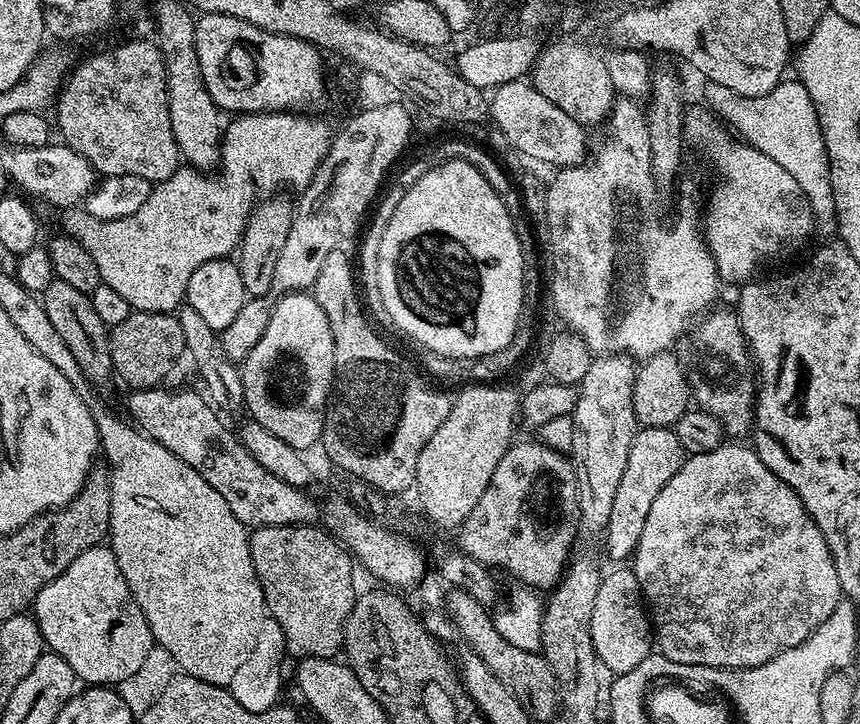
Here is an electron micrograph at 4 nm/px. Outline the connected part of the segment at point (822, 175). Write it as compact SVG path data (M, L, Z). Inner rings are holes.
M785 78L778 86L774 86L774 90L770 90L770 94L762 94L758 98L739 96L734 94L734 90L718 86L718 82L713 80L707 81L703 86L703 103L717 117L729 120L740 131L740 140L778 162L805 192L812 207L815 227L820 232L835 233L836 207L834 190L830 186L826 142L822 138L822 126L818 126L818 110L814 110L814 102L810 102L810 94L806 94L804 83L799 78Z

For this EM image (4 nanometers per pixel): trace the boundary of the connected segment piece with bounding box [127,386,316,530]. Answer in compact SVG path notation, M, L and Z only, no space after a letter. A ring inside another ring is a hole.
M157 386L132 390L127 394L127 415L131 423L151 440L166 446L166 450L178 454L186 466L194 466L194 470L198 470L198 474L202 474L202 478L206 478L206 482L210 482L210 486L214 486L214 490L226 498L226 506L234 510L234 518L238 518L238 522L242 522L245 528L255 530L275 524L308 524L315 521L312 519L316 516L316 504L307 496L309 493L303 488L290 486L290 482L282 482L282 478L274 478L266 466L258 466L256 459L240 443L237 433L233 429L231 432L216 417L217 409L200 392L201 397L196 392L171 392L168 386Z

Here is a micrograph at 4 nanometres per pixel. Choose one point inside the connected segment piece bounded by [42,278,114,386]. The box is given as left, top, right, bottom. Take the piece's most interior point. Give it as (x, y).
(71, 311)

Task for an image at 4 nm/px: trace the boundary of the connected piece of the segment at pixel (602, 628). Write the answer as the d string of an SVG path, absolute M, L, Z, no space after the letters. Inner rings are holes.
M628 566L616 568L601 577L597 601L591 615L591 641L601 665L613 675L629 673L651 655L654 638L651 619L643 601L643 592L637 574Z

